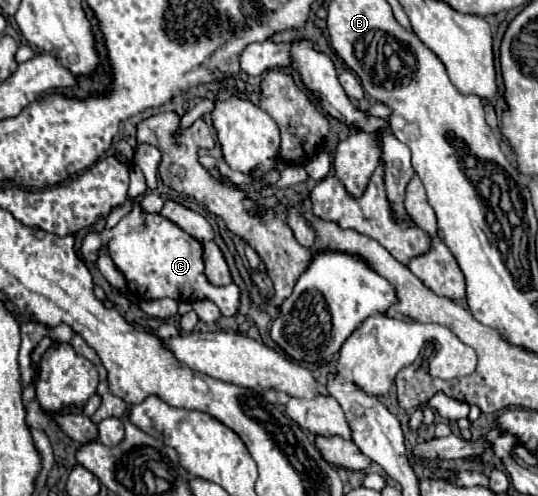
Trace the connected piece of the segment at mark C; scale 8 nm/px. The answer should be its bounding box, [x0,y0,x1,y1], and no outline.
[80,202,240,316]

